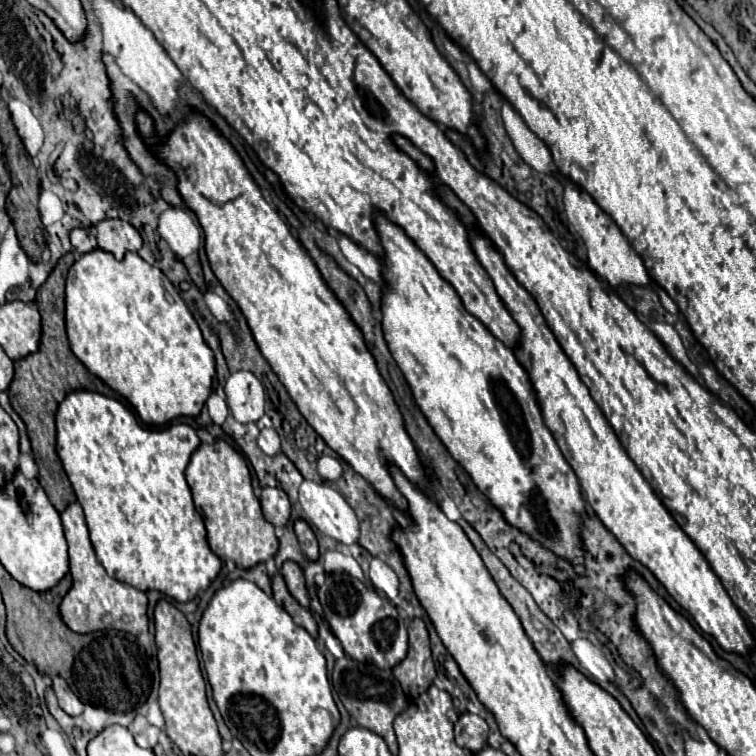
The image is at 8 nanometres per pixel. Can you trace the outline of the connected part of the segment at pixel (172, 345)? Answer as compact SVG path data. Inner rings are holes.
M94 248L76 258L66 276L66 332L76 358L110 388L118 390L148 426L166 424L178 416L198 416L212 392L214 354L184 304L178 289L136 252L116 260L110 252Z

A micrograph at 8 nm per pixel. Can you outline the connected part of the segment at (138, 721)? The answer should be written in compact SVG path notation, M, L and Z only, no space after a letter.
M140 714L134 718L134 722L128 726L128 730L134 734L136 744L142 746L142 748L154 748L154 746L158 744L158 734L160 734L160 730L158 730L156 726L148 724L146 718L140 716Z

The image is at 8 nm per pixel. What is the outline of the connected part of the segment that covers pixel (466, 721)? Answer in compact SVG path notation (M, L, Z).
M470 712L460 714L458 722L454 724L454 732L456 744L472 754L480 752L488 742L488 724L484 722L484 718Z

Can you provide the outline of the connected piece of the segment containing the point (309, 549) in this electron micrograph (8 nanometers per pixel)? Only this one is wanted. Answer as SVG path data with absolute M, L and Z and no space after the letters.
M298 518L294 522L294 530L296 530L296 536L298 536L300 548L304 550L304 554L308 556L308 560L316 560L318 558L318 542L316 542L316 536L314 536L312 528L308 526L308 522L304 522L302 518Z

